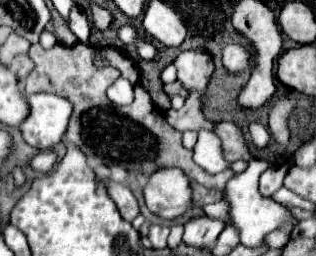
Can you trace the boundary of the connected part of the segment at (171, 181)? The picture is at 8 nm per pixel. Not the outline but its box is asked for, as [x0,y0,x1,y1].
[143,167,191,221]

